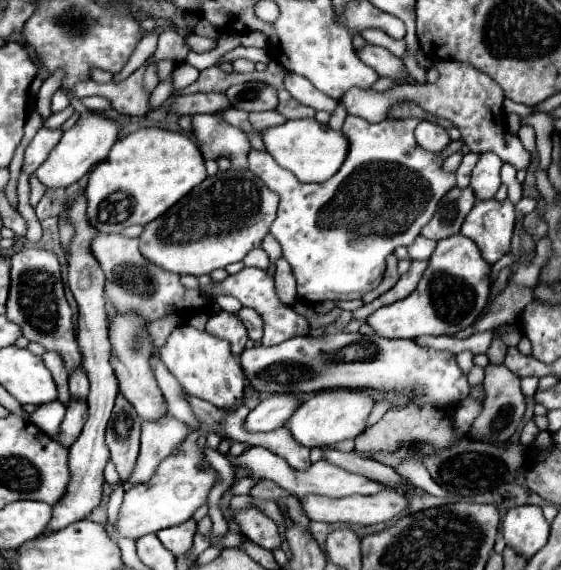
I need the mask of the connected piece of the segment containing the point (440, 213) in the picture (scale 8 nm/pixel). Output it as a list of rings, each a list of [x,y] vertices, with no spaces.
[[[453,186],[441,198],[433,218],[423,226],[421,236],[429,238],[429,240],[443,240],[447,236],[459,234],[461,224],[463,224],[465,216],[469,214],[469,210],[473,208],[473,204],[475,204],[475,194],[473,194],[471,186],[467,186],[467,188]]]

